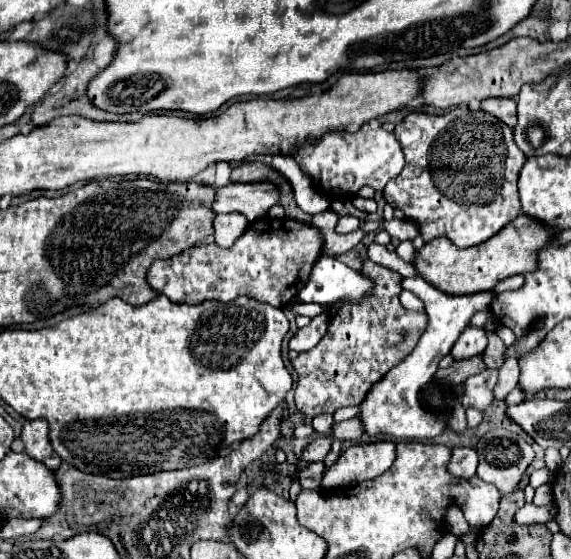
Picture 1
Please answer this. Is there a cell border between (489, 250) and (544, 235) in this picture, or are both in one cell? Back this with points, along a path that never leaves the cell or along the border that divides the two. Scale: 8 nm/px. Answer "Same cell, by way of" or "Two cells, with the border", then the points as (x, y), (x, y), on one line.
Same cell, by way of (498, 244), (519, 246)

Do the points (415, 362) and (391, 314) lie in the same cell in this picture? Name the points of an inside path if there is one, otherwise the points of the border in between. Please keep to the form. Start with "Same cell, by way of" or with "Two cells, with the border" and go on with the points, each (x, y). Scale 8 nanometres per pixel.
Two cells, with the border (370, 392), (374, 385), (388, 374), (390, 369), (399, 365), (414, 350), (427, 327), (427, 315), (425, 312)

